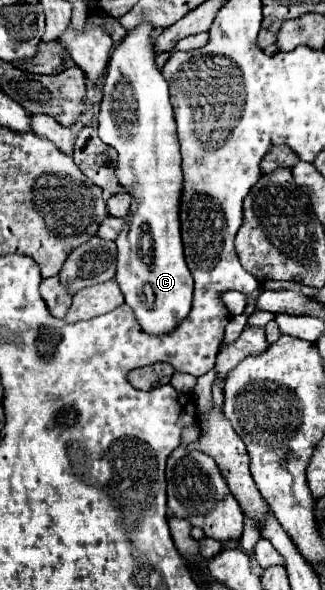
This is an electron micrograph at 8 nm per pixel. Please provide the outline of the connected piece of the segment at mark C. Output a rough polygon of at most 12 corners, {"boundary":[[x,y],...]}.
{"boundary":[[153,28],[115,48],[99,138],[131,194],[117,244],[149,334],[193,300],[181,152]]}

